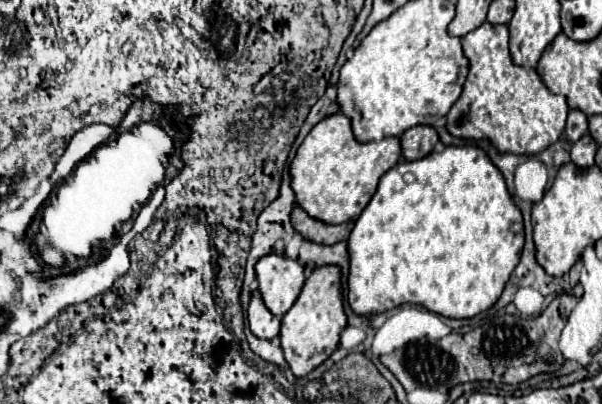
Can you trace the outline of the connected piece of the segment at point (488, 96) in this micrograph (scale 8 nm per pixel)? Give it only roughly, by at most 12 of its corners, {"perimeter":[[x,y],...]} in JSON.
{"perimeter":[[509,27],[461,37],[469,75],[449,133],[537,155],[567,99],[513,63]]}

